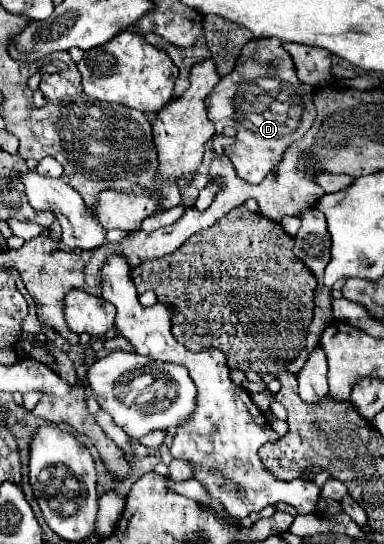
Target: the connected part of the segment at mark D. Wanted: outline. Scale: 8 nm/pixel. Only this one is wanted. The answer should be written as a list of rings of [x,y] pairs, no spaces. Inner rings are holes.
[[[253,38],[242,48],[233,72],[223,76],[209,94],[207,110],[209,120],[215,124],[213,138],[223,134],[227,126],[237,130],[235,144],[225,146],[223,150],[237,174],[253,184],[275,170],[289,144],[299,140],[315,120],[313,88],[297,78],[292,58],[277,38]],[[267,60],[277,66],[267,68]]]

